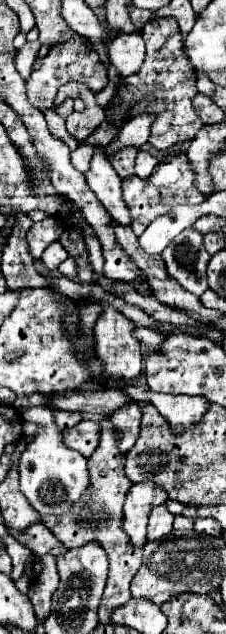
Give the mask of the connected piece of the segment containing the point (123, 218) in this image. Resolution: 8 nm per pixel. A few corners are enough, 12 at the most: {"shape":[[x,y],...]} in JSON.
{"shape":[[95,145],[87,183],[115,221],[131,223],[121,177]]}

